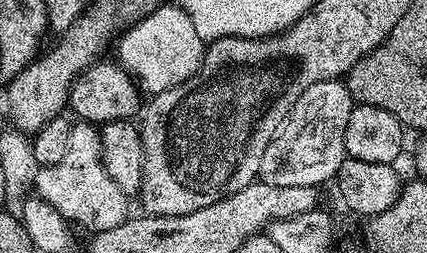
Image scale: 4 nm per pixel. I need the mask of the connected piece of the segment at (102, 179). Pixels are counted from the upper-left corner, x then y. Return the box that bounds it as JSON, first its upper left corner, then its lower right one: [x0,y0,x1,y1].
[36,121,130,233]

